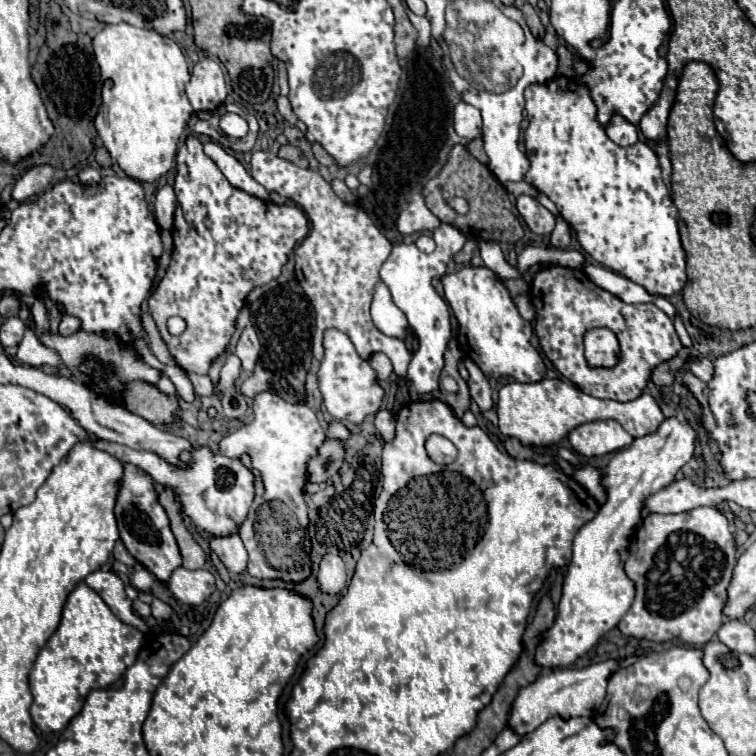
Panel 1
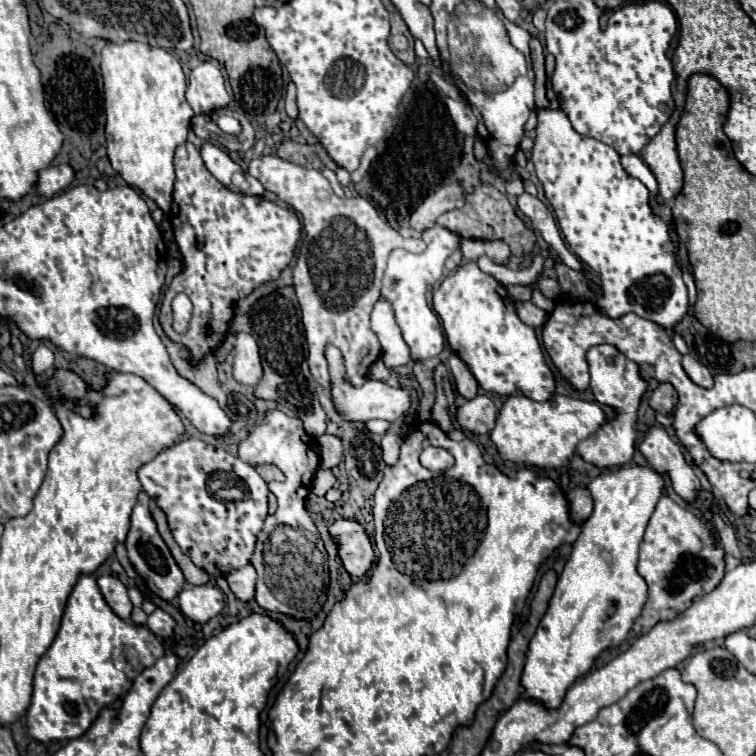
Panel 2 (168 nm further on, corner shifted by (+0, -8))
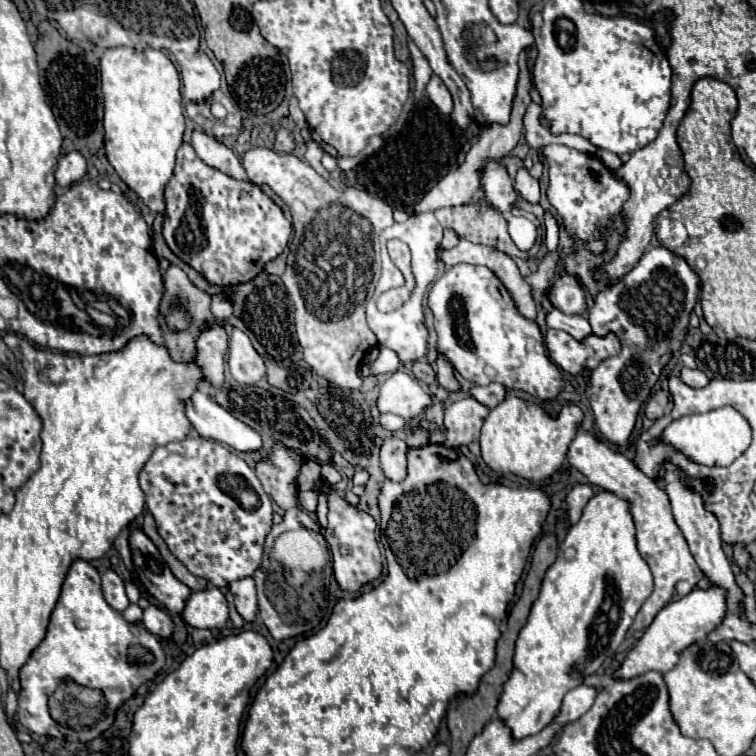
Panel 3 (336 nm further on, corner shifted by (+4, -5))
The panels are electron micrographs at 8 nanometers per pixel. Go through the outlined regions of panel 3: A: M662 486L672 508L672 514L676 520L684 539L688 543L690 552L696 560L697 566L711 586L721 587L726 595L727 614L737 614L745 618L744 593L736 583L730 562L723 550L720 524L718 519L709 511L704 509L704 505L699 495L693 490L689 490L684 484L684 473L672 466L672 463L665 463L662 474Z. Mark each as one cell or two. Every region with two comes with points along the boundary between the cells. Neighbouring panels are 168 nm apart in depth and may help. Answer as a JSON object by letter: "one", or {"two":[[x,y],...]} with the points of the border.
{"A":"one"}

